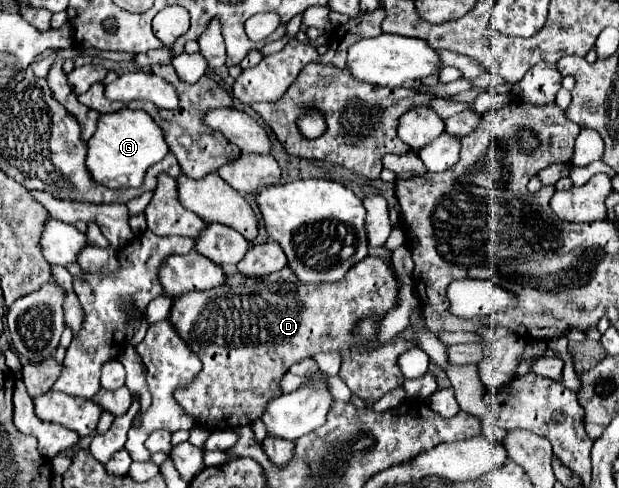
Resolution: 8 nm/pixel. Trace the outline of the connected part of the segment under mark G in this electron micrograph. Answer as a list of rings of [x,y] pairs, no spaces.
[[[122,107],[116,113],[100,115],[96,131],[86,145],[88,145],[86,169],[90,169],[90,175],[96,183],[110,189],[140,187],[146,169],[162,161],[164,155],[168,153],[162,129],[154,123],[154,119],[144,111],[132,111],[128,107]]]

